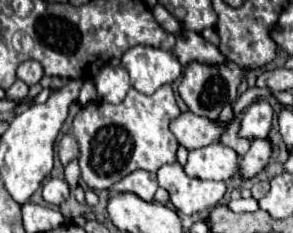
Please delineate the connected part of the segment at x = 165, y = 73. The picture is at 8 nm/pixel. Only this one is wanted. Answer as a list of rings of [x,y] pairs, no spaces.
[[[137,46],[125,52],[121,58],[123,68],[129,74],[131,86],[141,94],[153,94],[163,84],[171,84],[183,74],[183,66],[169,50]]]

